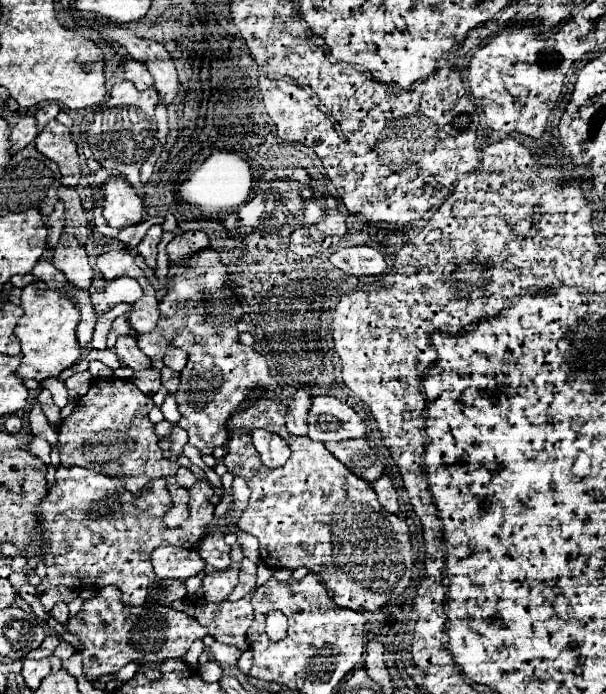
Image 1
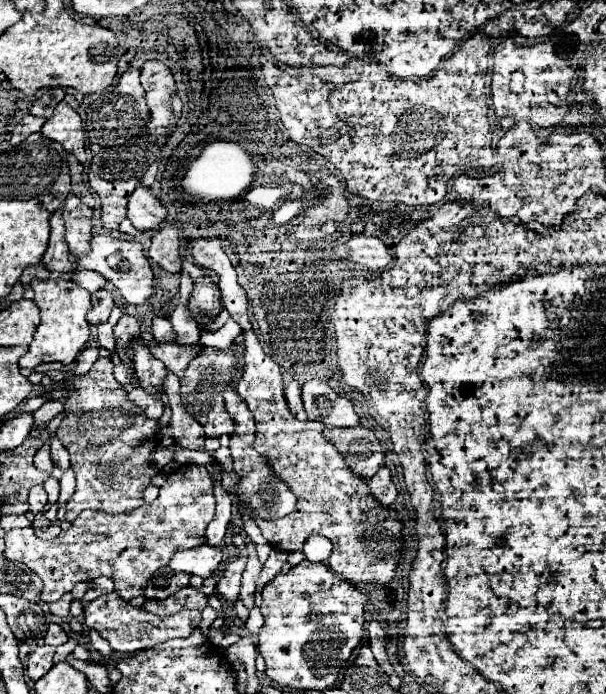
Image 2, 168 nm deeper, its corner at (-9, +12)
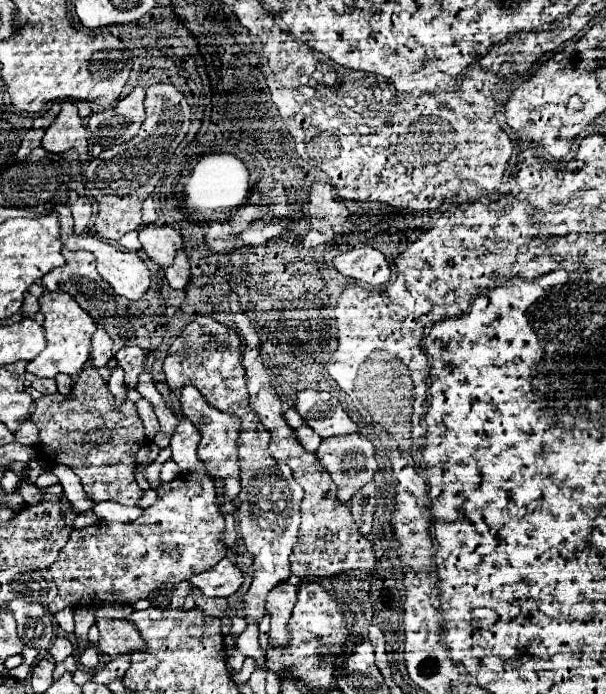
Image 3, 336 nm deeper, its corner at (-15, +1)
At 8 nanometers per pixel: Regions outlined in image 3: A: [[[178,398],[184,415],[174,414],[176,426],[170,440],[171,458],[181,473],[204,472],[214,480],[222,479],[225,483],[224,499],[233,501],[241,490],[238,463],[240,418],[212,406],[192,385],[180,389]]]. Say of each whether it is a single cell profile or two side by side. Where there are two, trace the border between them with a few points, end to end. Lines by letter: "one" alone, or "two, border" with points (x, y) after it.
A: two, border (184, 414), (198, 431), (197, 454), (205, 465), (206, 473)

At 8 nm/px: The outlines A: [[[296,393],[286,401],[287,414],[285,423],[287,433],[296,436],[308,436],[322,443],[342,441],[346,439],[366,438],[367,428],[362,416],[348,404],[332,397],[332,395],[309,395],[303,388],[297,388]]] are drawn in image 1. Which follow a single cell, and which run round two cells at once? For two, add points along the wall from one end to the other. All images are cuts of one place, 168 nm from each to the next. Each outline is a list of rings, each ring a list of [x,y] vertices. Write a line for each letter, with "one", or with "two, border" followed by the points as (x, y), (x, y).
A: two, border (312, 397), (311, 406), (307, 413), (307, 435)

